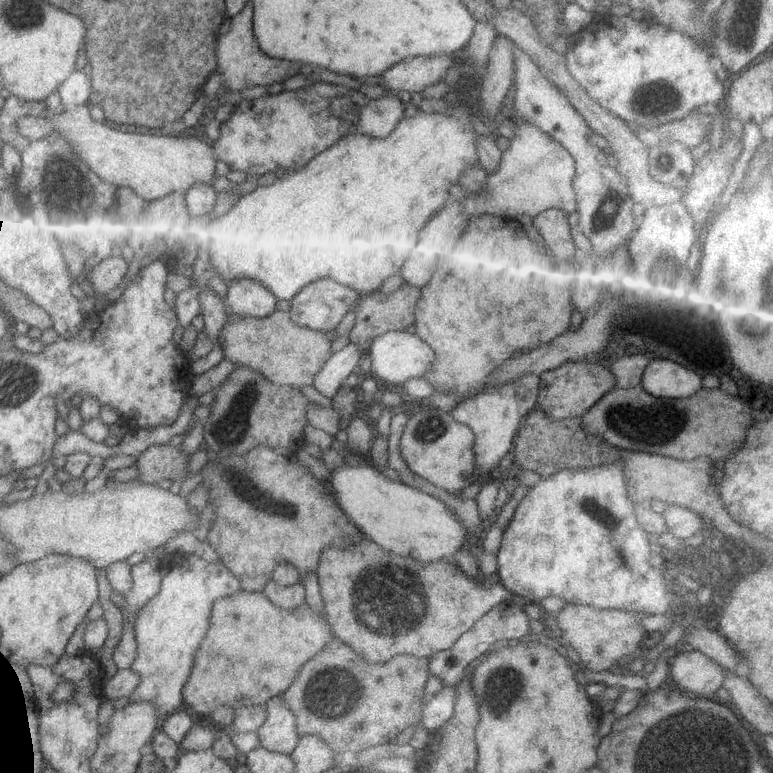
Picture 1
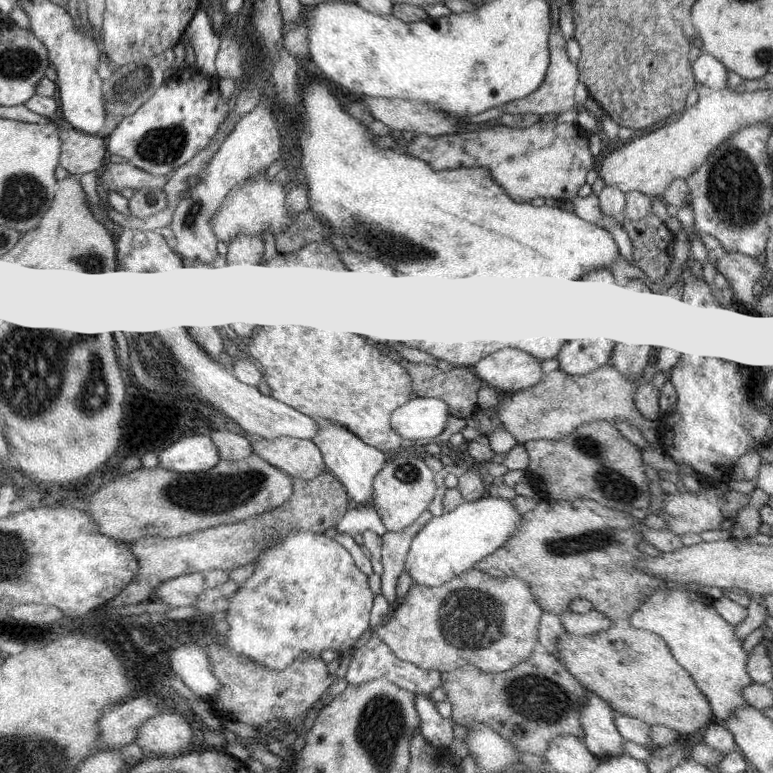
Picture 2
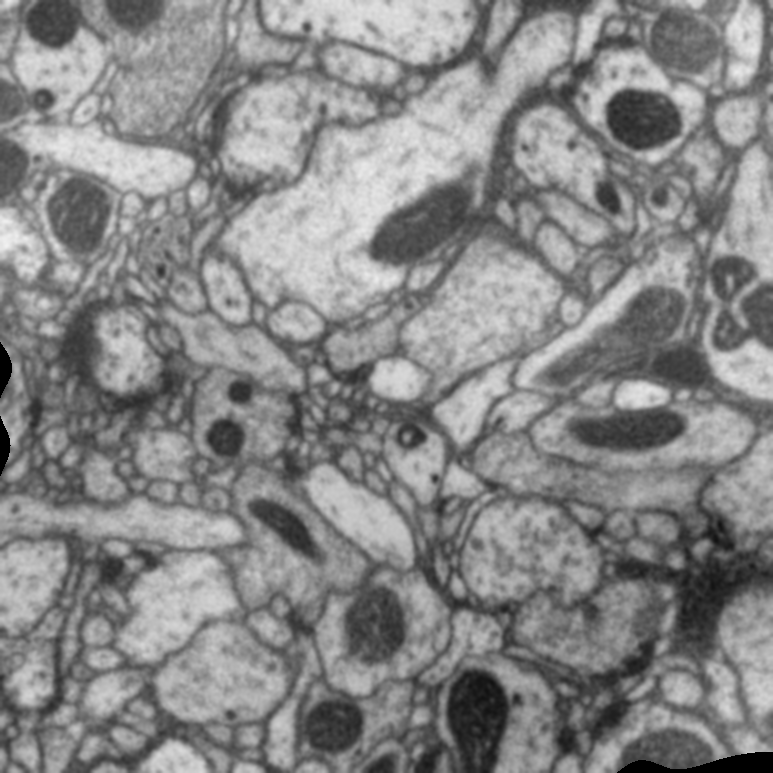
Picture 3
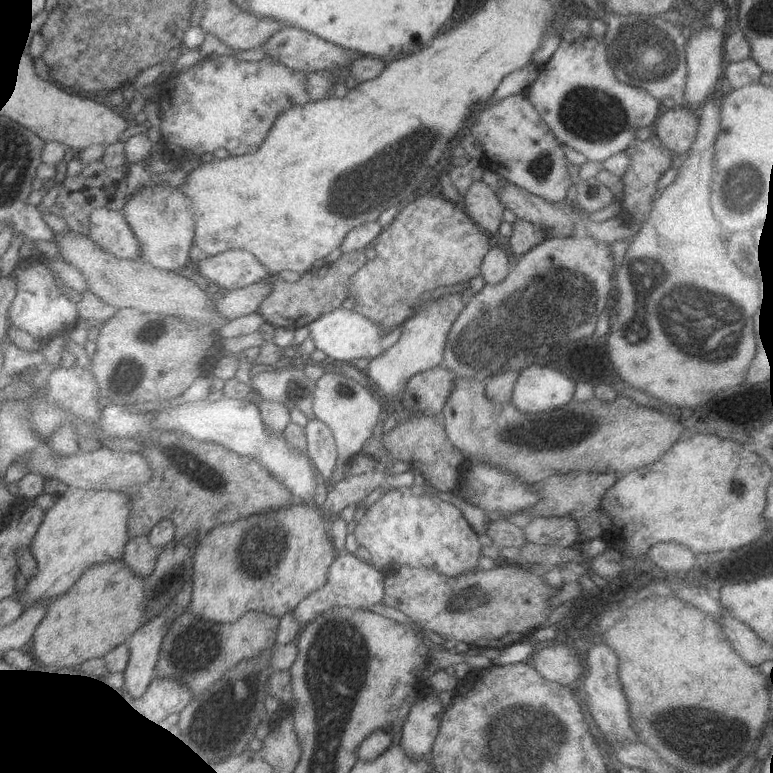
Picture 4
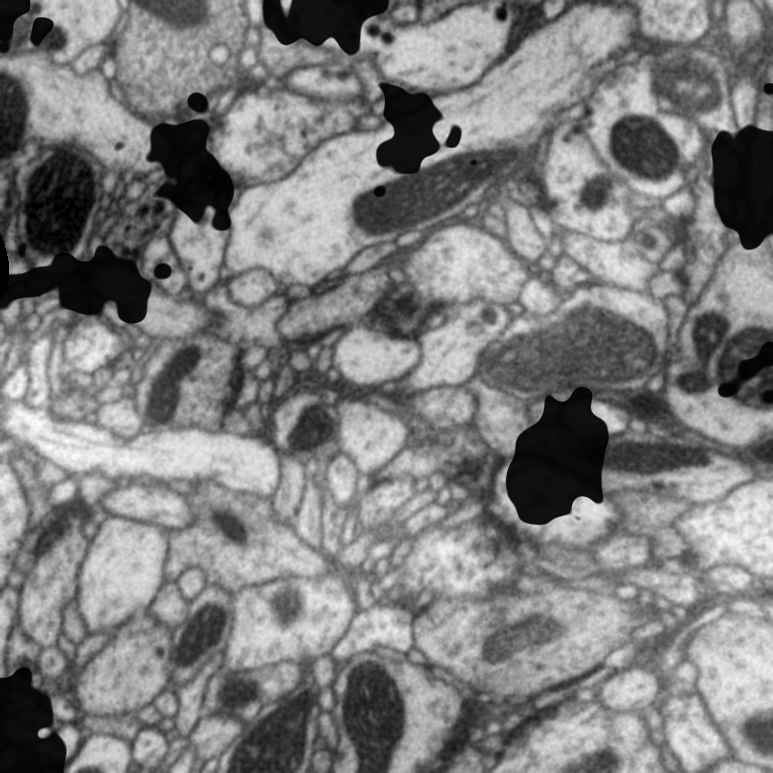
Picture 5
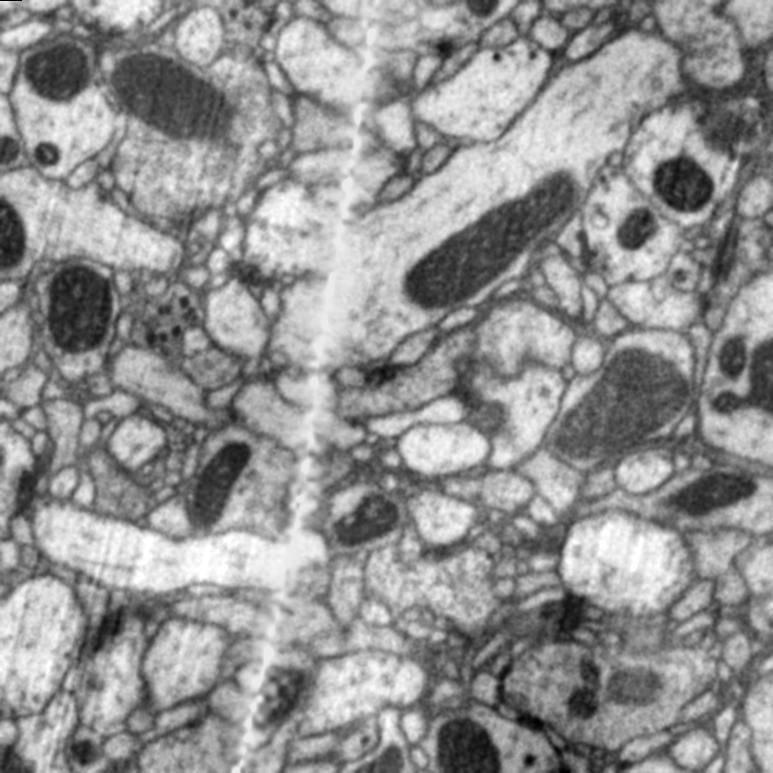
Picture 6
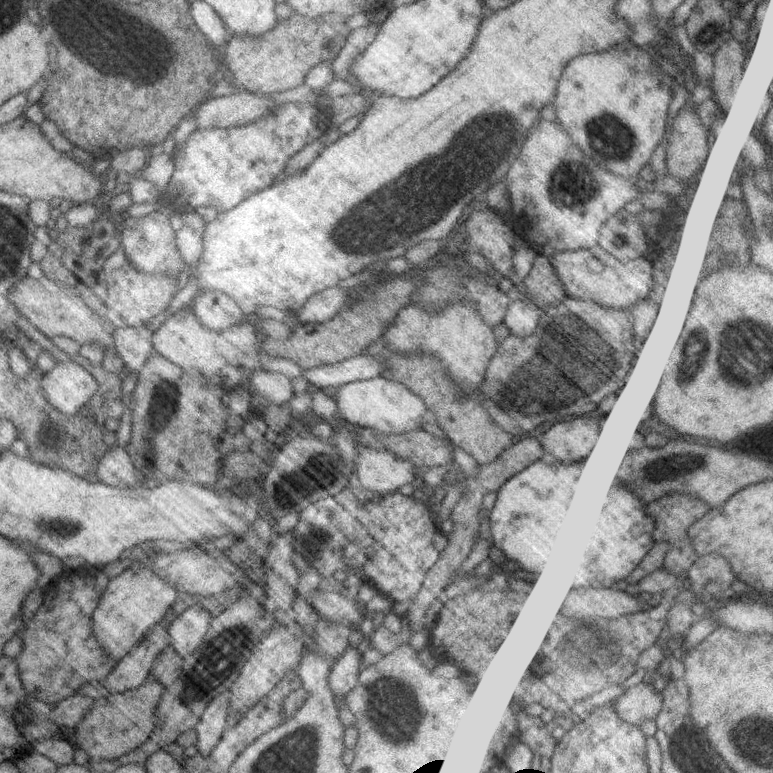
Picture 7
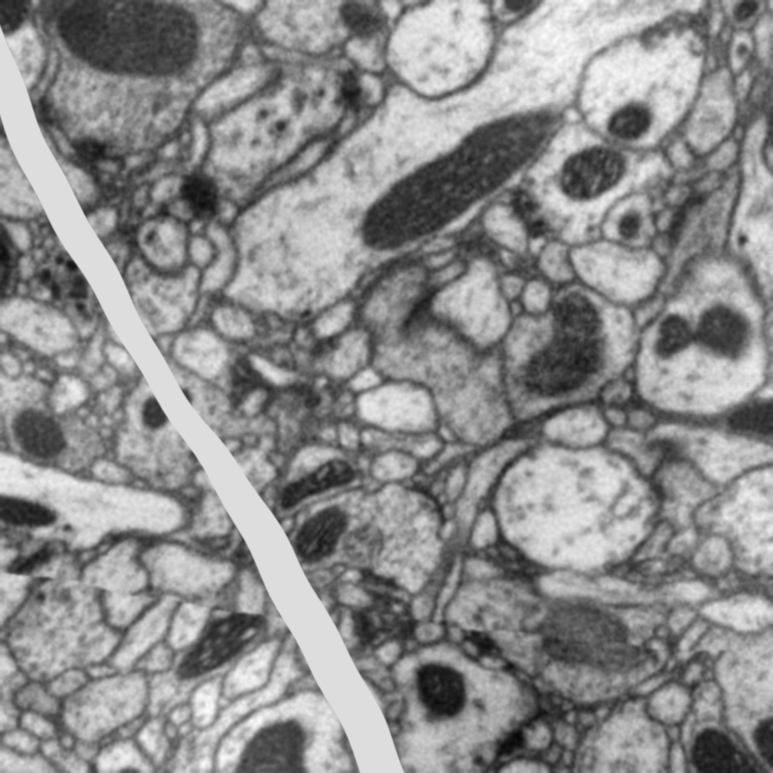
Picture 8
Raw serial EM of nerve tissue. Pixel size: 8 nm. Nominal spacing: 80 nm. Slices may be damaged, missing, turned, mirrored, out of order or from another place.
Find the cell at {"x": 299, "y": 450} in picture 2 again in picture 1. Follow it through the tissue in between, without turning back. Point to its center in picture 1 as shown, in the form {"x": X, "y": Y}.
{"x": 567, "y": 393}

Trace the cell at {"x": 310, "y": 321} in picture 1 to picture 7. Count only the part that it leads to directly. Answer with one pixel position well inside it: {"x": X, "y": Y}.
{"x": 217, "y": 310}

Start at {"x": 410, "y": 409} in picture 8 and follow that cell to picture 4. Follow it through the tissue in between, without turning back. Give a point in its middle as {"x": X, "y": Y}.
{"x": 343, "y": 335}

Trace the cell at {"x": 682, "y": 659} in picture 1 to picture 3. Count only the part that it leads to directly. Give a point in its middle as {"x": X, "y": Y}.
{"x": 681, "y": 689}

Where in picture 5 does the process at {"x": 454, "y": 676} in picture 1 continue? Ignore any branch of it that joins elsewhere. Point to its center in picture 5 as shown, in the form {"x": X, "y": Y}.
{"x": 393, "y": 627}

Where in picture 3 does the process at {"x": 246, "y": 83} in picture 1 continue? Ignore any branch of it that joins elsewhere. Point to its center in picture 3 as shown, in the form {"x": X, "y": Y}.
{"x": 253, "y": 46}

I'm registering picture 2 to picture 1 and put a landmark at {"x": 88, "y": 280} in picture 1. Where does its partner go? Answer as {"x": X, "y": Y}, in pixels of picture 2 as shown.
{"x": 749, "y": 268}

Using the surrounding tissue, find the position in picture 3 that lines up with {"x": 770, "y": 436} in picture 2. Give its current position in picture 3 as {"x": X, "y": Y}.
{"x": 63, "y": 370}

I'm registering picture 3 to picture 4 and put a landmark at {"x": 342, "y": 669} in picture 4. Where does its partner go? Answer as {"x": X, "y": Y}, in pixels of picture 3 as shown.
{"x": 483, "y": 711}

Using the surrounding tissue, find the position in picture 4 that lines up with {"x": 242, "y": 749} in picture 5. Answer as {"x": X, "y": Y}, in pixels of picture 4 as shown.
{"x": 199, "y": 707}

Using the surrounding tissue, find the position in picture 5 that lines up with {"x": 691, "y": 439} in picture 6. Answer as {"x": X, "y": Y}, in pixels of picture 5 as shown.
{"x": 650, "y": 404}

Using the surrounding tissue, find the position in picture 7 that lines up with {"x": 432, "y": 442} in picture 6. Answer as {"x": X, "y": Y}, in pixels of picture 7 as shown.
{"x": 360, "y": 397}

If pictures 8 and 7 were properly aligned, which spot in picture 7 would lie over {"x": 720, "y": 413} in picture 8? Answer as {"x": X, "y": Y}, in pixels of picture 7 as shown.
{"x": 730, "y": 428}

